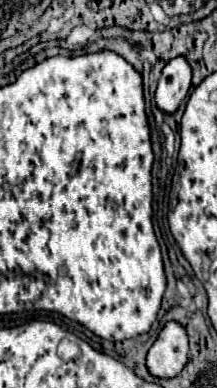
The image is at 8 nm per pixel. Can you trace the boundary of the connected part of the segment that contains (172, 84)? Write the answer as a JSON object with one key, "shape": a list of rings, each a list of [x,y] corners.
{"shape":[[[185,56],[169,60],[161,72],[155,102],[163,112],[175,112],[191,86],[191,66]]]}

